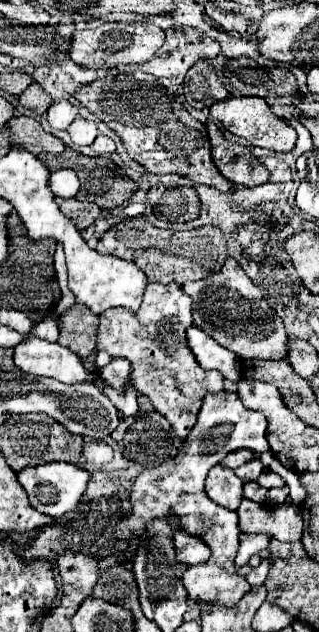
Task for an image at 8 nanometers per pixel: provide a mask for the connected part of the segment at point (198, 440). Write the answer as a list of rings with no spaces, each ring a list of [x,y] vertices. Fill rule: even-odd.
[[[208,393],[202,401],[198,421],[188,433],[180,453],[176,459],[166,461],[160,467],[146,469],[138,475],[130,491],[132,511],[114,527],[110,535],[110,545],[118,547],[124,541],[132,541],[146,533],[146,523],[152,519],[178,517],[180,527],[194,537],[200,537],[210,549],[212,555],[208,561],[188,567],[182,573],[182,583],[188,591],[188,599],[192,601],[214,601],[224,607],[234,607],[242,595],[246,595],[252,587],[246,577],[236,575],[234,557],[238,551],[238,515],[218,503],[210,501],[204,491],[204,479],[208,471],[218,465],[230,451],[236,449],[252,449],[254,453],[268,451],[266,439],[266,419],[258,411],[250,411],[242,405],[236,393]]]

